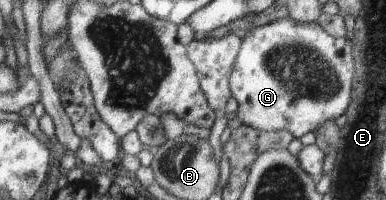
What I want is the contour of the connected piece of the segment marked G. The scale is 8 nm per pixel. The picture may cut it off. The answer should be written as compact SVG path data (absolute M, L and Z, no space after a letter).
M288 16L254 27L241 39L239 53L230 71L229 87L238 103L238 120L261 131L290 131L299 139L327 121L335 121L345 114L352 102L352 78L359 65L356 53L349 37L334 38L317 21L301 23Z

